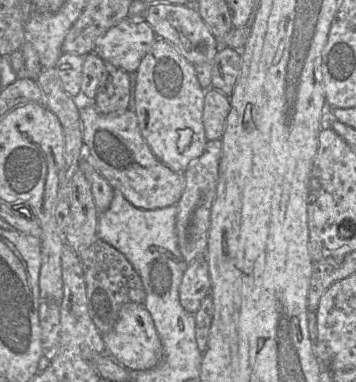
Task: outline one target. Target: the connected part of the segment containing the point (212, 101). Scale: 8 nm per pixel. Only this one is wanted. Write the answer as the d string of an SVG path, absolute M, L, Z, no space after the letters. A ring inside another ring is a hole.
M214 88L205 90L202 122L207 141L221 139L230 109L229 96Z

